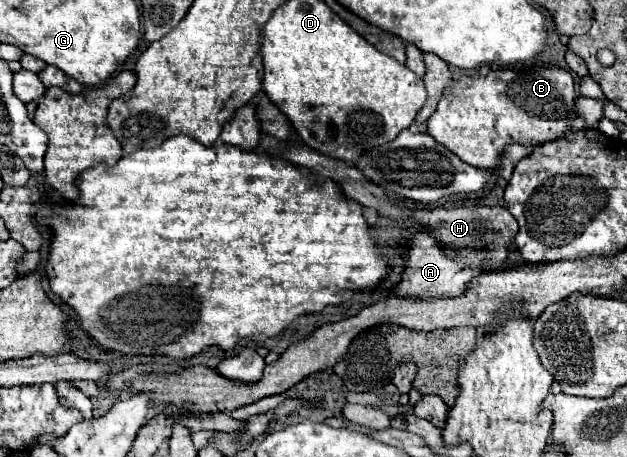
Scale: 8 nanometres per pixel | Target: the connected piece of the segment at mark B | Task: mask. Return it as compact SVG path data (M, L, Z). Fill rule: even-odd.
M542 64L522 72L500 68L492 70L486 78L464 76L448 86L426 126L428 134L462 158L462 162L494 170L500 166L504 146L512 142L524 146L528 146L528 142L536 142L538 146L564 138L570 130L570 120L576 116L574 100L574 80L564 68Z

